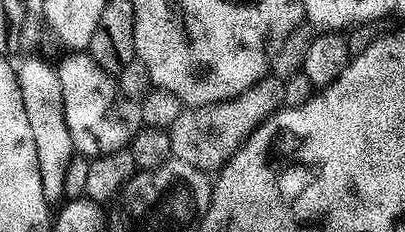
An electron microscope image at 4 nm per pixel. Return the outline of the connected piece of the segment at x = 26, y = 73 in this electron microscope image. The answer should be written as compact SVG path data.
M37 53L30 54L16 64L17 84L23 97L23 109L27 113L27 122L31 124L31 138L35 141L35 157L39 157L39 177L43 181L43 197L50 205L56 204L63 196L63 176L66 167L75 154L71 141L71 129L67 129L67 117L63 109L63 85L59 85L56 66L45 59L40 59Z

